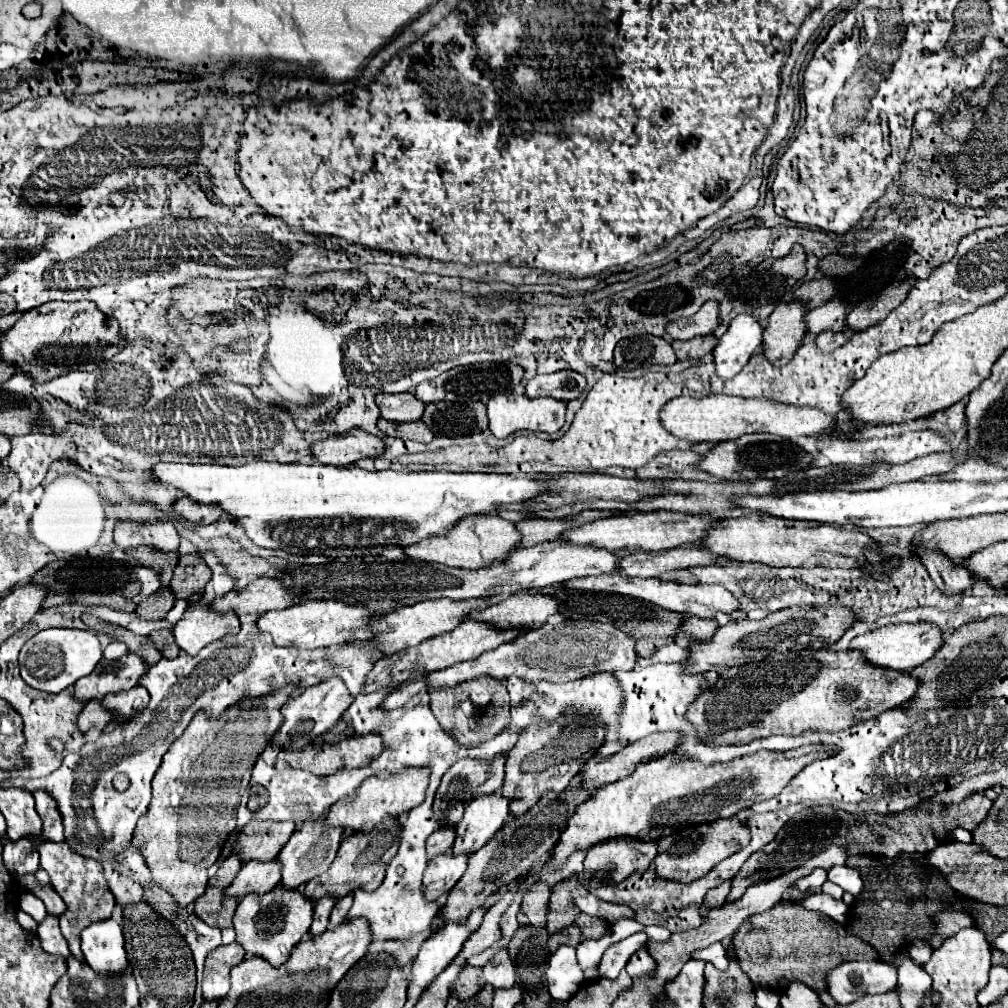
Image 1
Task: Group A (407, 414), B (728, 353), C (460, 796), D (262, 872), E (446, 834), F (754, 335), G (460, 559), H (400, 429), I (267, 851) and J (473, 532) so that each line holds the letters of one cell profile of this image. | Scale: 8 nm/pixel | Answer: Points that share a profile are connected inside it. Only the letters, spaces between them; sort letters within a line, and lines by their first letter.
A
B F
C
D
E
G J
H
I

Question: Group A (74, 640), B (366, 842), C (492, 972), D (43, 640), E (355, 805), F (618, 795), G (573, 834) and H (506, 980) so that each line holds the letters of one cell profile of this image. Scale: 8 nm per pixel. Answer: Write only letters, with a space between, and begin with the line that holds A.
A D
B
C H
E
F G

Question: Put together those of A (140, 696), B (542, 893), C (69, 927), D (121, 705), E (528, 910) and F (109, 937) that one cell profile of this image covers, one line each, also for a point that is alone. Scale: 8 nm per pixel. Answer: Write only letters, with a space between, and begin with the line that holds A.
A D
B E
C
F

